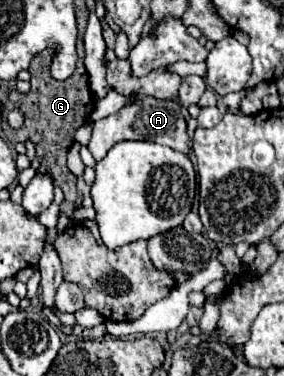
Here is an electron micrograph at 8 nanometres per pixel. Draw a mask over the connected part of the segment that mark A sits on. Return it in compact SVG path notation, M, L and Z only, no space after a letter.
M141 100L141 104L133 102L123 106L119 112L97 120L93 126L93 136L89 140L89 152L93 158L99 162L105 158L105 154L115 146L117 142L123 140L147 140L147 142L157 142L163 146L169 146L179 152L187 152L187 124L185 118L181 116L181 106L173 100Z

